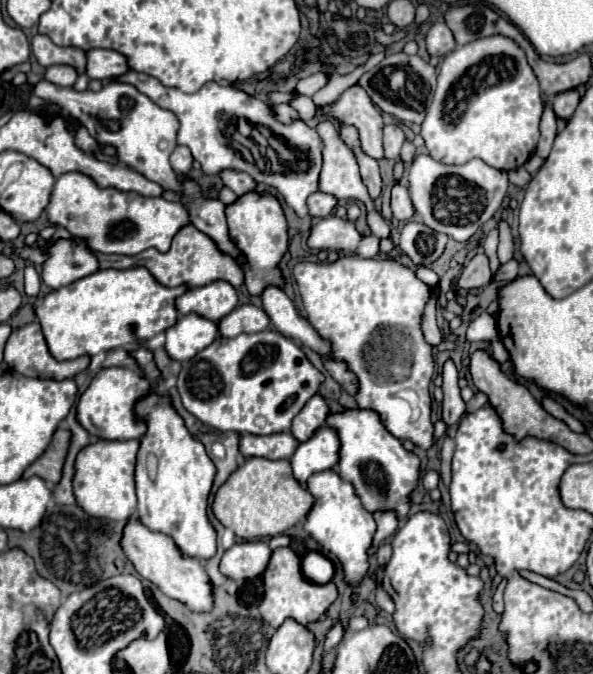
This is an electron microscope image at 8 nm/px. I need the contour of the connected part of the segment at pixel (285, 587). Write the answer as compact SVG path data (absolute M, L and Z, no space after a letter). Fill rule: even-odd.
M290 546L276 548L272 552L270 562L264 570L264 598L260 604L262 620L268 622L272 628L280 628L284 618L288 618L288 616L294 618L296 622L300 622L302 626L308 626L308 624L316 622L330 608L330 604L336 598L338 598L338 588L334 582L316 584L302 574L300 558L294 554L294 550Z

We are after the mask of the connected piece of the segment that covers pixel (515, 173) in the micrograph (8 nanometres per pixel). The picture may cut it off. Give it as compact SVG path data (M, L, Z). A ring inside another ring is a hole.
M516 168L516 170L510 170L510 172L508 172L508 178L510 178L510 182L516 184L516 186L526 186L530 174L528 174L524 168Z

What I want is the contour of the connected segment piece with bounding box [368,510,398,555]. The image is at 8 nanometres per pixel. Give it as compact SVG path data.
M378 510L378 512L374 512L374 520L377 530L373 537L373 545L368 550L369 555L375 554L378 544L384 542L386 538L390 538L398 528L398 514L394 510Z

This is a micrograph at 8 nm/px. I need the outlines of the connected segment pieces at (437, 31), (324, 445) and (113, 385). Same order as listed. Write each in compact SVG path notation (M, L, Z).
M436 22L426 34L426 46L430 56L444 56L456 48L456 40L446 22Z
M318 428L314 436L302 442L290 458L294 478L300 484L306 484L308 476L312 476L314 472L330 470L338 462L338 446L338 434L332 428Z
M122 366L102 368L90 382L88 390L78 398L76 420L94 438L104 440L140 438L146 432L146 426L134 420L134 402L136 398L146 394L148 388L150 382L146 382L146 378L136 368L122 368Z

